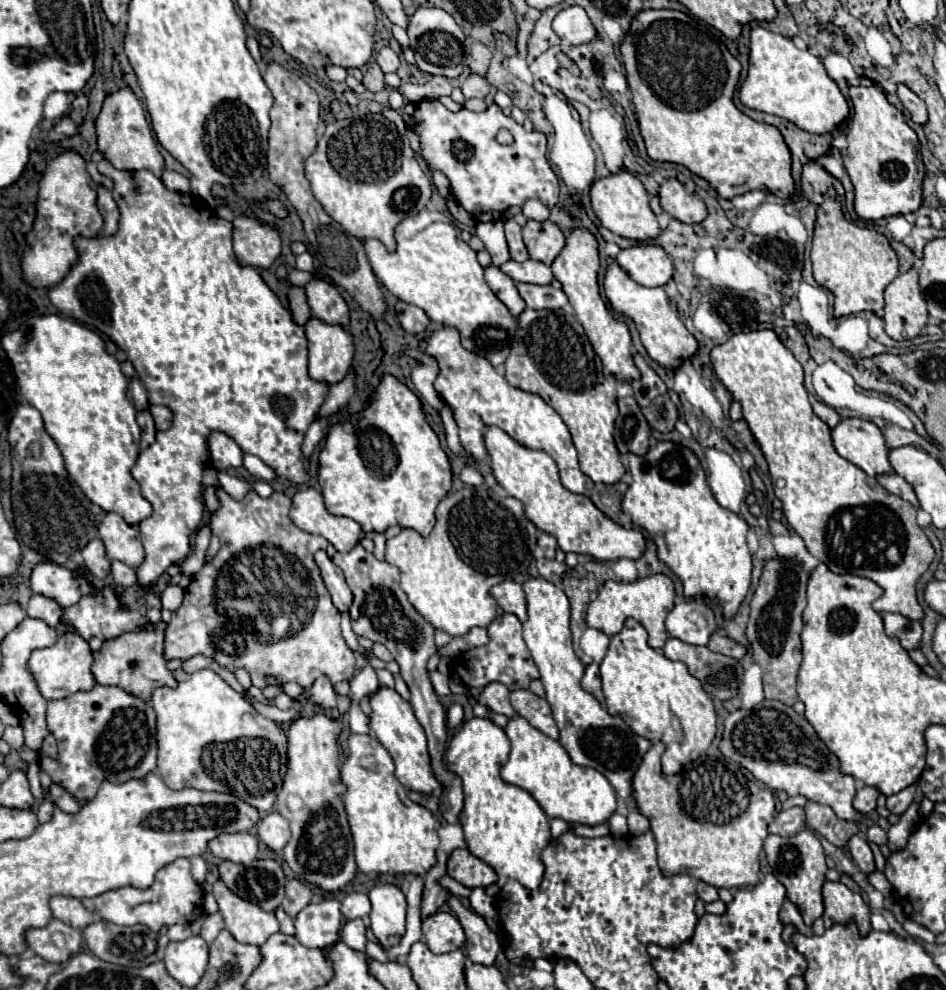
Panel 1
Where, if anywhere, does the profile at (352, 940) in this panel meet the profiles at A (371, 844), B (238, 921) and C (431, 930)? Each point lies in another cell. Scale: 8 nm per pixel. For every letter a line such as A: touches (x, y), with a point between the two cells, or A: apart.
A: apart
B: apart
C: apart

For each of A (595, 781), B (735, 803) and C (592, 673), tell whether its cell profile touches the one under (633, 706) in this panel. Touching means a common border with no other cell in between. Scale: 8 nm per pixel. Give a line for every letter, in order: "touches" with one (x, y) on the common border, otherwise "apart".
A: apart
B: touches (682, 768)
C: touches (601, 683)

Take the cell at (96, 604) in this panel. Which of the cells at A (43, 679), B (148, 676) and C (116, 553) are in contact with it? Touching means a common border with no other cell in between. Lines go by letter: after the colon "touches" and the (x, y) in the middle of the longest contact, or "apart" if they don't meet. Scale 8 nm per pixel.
A: touches (80, 636)
B: touches (122, 633)
C: apart

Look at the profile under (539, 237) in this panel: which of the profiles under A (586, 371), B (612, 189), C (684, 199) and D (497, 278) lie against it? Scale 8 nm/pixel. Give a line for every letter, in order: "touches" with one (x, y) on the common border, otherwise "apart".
A: apart
B: apart
C: apart
D: apart

